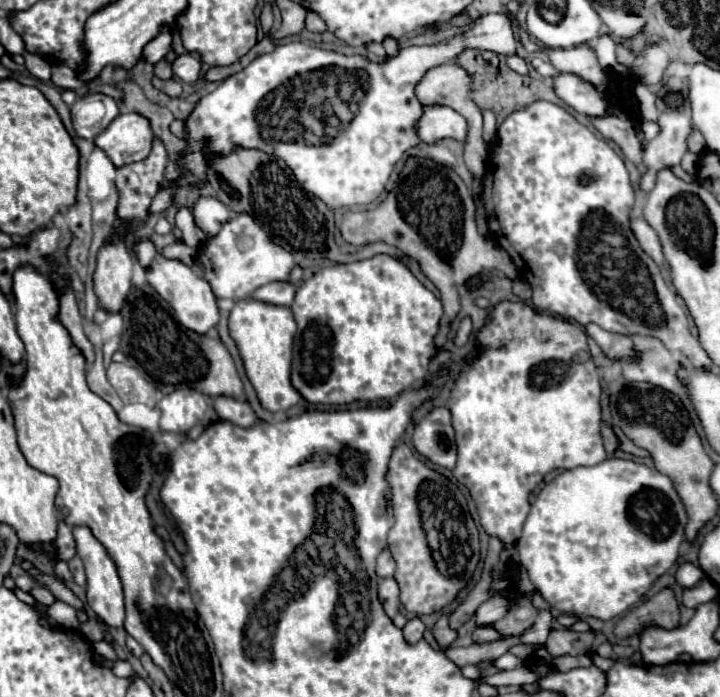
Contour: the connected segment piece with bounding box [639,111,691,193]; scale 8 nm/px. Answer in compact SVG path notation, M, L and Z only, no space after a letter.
M665 111L659 117L661 133L647 143L643 149L643 165L647 171L639 177L639 189L649 193L655 187L655 175L661 169L671 169L681 165L687 153L687 135L691 133L691 119L679 111Z

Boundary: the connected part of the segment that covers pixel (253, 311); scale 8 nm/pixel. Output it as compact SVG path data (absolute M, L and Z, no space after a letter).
M245 299L233 307L227 329L239 349L247 379L251 381L261 407L271 413L285 413L295 407L301 395L295 391L295 387L291 387L291 349L297 329L291 309Z

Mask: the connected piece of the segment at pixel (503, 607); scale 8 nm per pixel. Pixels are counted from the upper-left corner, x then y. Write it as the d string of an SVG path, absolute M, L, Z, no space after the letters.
M493 595L477 609L475 615L477 615L477 625L491 625L503 619L503 615L507 615L507 599L503 599L503 595Z

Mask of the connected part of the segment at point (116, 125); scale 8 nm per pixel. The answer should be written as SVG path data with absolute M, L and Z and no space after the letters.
M123 113L95 137L95 143L109 155L115 167L143 161L153 147L153 129L147 117Z

